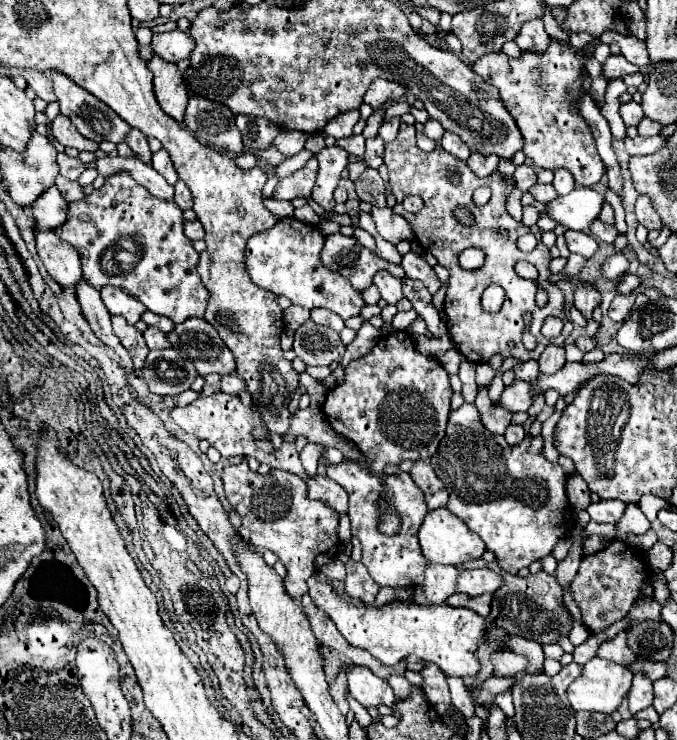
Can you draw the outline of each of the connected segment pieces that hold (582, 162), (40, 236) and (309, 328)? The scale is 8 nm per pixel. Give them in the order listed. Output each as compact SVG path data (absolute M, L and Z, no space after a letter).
M550 40L548 52L522 52L522 56L518 60L504 56L504 52L498 52L498 54L492 52L472 64L472 70L478 76L482 76L488 84L498 88L504 106L508 108L510 116L516 120L516 126L520 128L520 134L524 136L524 148L522 148L524 156L528 160L532 160L534 166L544 168L544 170L554 172L558 168L566 168L574 176L576 186L594 186L604 176L604 164L596 152L596 144L592 140L592 130L588 128L588 124L584 124L584 120L580 116L580 108L578 108L580 94L584 92L584 88L582 88L584 60L592 58L592 56L594 56L594 44L588 44L584 50L574 50L566 42Z
M52 230L36 232L36 248L48 274L60 286L74 288L76 282L82 278L78 252L68 242L60 240Z
M308 320L296 330L294 352L306 366L330 366L342 360L344 344L334 330Z

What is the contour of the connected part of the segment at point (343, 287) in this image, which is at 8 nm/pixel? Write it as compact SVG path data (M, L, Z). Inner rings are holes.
M282 218L266 232L254 234L248 240L246 256L244 256L248 276L256 286L276 296L286 296L296 306L308 310L328 308L336 312L342 320L358 316L360 308L364 306L362 294L356 292L344 276L330 272L328 268L322 266L320 262L322 244L324 244L324 236L318 226L300 222L296 218Z

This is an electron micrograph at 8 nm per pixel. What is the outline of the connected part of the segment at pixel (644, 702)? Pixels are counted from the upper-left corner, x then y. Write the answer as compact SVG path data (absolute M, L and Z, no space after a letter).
M636 674L634 680L632 680L632 688L630 688L628 696L630 696L630 700L628 700L630 702L630 712L634 716L636 712L652 706L652 698L654 698L654 694L652 694L652 682L646 676Z

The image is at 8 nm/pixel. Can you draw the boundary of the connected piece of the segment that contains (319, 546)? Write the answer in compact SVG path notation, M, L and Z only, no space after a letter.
M242 462L238 466L226 466L222 482L230 506L240 514L242 526L250 532L252 546L258 552L272 550L278 556L288 570L284 578L286 592L298 600L308 592L306 580L340 552L338 512L324 502L310 500L306 494L306 482L292 472L272 470L268 476L260 476Z

